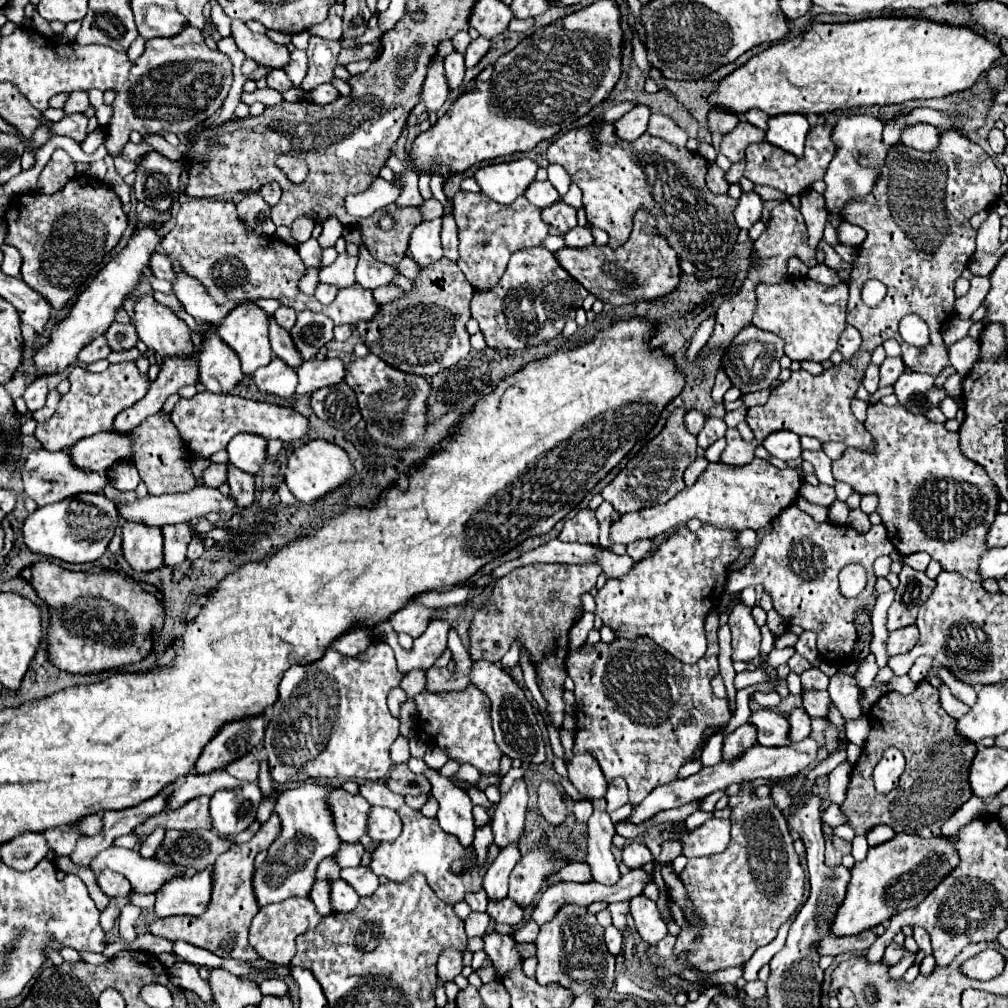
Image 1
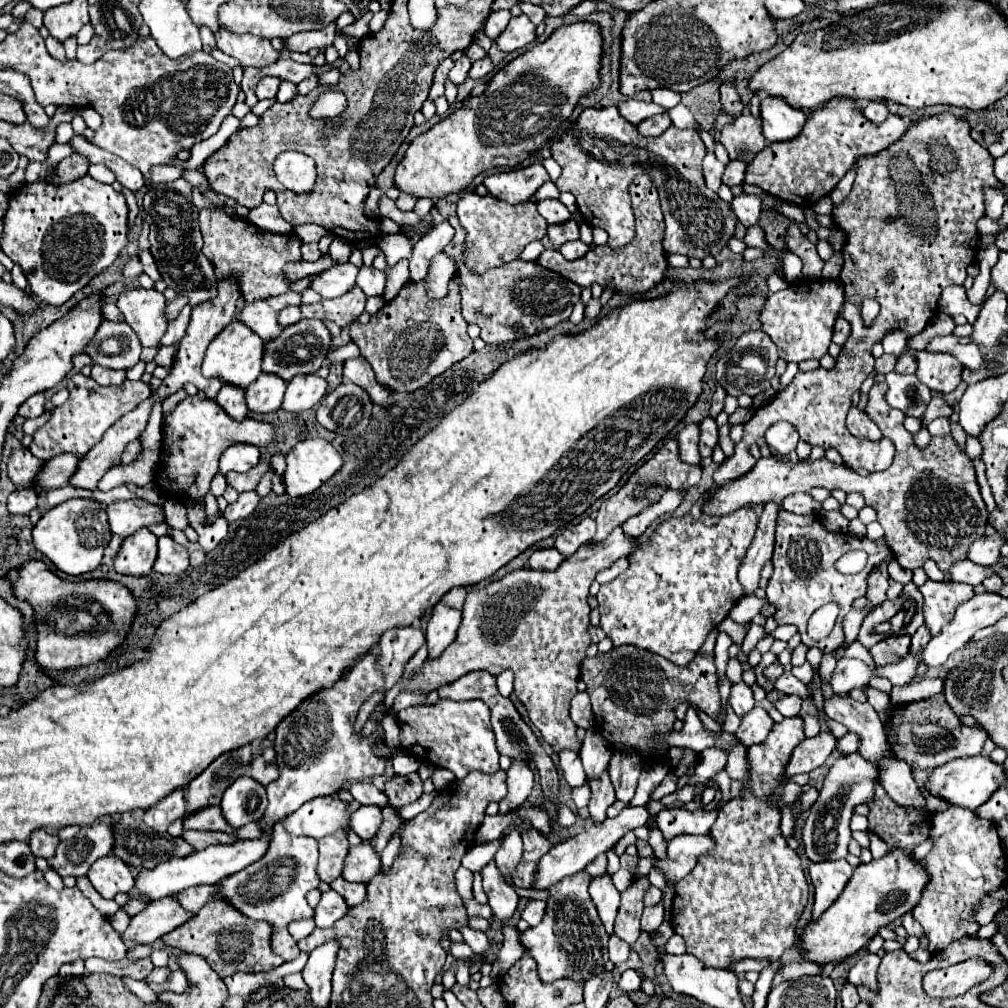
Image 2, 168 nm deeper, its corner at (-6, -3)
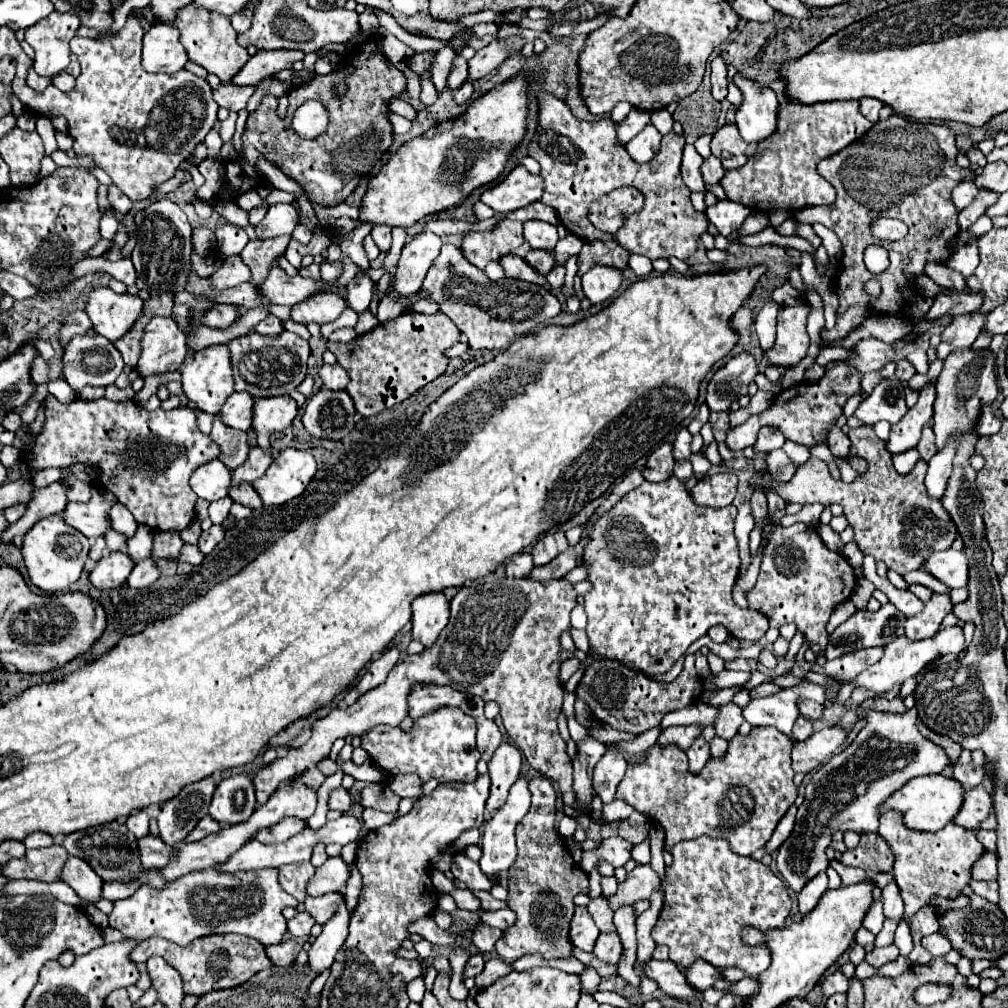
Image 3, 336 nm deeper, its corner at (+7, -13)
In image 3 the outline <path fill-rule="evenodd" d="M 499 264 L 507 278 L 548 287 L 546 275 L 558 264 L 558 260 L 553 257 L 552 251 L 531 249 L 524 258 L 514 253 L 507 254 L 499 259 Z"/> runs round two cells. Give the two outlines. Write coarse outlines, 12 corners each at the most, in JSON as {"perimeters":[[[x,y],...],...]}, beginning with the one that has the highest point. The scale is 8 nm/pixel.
{"perimeters":[[[533,249],[524,262],[541,275],[549,274],[558,260],[552,251]],[[511,253],[499,259],[505,277],[548,287],[546,275]]]}

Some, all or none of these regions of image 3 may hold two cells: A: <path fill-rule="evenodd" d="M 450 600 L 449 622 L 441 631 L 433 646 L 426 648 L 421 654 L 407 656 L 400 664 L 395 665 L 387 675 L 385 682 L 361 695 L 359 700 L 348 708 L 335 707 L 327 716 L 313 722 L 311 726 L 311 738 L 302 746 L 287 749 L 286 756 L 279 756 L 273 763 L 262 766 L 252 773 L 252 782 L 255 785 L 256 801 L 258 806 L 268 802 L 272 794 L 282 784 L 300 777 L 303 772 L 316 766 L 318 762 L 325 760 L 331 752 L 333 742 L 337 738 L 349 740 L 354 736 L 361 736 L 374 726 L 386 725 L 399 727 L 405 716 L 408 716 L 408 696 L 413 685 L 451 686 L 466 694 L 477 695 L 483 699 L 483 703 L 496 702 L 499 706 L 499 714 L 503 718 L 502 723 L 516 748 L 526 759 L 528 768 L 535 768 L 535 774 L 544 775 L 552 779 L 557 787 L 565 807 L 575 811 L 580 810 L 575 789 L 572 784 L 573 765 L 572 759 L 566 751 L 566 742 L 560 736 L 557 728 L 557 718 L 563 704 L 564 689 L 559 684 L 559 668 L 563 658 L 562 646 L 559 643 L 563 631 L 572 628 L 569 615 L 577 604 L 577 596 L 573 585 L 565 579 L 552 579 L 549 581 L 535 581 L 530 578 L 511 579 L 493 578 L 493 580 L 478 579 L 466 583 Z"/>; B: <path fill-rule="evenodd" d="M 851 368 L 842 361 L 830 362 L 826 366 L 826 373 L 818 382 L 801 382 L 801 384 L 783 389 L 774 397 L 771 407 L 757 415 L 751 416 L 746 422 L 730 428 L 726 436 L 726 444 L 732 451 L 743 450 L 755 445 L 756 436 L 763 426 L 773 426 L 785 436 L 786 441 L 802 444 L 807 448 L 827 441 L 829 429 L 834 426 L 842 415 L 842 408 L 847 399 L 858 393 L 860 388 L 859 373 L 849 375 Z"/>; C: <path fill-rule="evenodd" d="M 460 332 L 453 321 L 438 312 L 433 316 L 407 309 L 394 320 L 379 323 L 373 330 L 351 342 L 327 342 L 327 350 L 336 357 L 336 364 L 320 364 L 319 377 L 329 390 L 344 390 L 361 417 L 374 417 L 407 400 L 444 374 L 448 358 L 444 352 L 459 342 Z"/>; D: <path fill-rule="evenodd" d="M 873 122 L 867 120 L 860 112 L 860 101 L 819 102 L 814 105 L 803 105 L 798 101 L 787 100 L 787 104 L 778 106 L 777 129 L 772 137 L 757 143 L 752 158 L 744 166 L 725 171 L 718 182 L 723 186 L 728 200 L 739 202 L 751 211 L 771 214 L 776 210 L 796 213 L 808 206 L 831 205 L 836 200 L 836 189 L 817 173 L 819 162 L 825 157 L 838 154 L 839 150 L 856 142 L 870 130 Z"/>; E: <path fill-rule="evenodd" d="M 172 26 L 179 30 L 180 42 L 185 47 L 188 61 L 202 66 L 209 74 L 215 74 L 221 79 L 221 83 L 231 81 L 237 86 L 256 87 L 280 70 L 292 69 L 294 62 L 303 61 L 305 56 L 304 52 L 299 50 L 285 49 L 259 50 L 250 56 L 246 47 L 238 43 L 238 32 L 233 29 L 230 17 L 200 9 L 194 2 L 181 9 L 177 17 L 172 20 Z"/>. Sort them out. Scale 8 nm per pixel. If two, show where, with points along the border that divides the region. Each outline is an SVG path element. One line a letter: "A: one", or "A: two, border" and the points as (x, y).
A: one
B: one
C: two, border (336, 364), (348, 375), (348, 384), (344, 391)
D: one
E: two, border (250, 56), (240, 68), (230, 80)

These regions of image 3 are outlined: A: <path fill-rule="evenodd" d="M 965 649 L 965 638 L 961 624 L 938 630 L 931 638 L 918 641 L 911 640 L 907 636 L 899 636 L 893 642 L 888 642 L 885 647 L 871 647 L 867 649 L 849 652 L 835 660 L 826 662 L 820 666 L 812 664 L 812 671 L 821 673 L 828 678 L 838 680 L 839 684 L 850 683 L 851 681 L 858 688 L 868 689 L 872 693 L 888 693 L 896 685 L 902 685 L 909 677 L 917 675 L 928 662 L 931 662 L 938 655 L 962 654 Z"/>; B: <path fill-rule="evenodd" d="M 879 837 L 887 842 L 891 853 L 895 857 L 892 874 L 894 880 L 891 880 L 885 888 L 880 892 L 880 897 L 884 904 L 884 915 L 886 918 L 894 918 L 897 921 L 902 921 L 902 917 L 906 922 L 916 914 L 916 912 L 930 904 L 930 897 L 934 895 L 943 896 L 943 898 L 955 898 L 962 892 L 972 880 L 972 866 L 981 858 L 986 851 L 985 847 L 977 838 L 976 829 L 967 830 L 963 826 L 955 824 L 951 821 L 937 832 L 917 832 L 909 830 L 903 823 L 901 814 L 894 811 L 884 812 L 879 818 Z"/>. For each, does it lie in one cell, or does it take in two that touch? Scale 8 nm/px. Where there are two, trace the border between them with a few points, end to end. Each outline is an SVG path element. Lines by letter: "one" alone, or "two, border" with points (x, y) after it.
A: two, border (884, 647), (877, 661), (867, 667), (852, 681)
B: two, border (894, 879), (903, 900), (904, 915)

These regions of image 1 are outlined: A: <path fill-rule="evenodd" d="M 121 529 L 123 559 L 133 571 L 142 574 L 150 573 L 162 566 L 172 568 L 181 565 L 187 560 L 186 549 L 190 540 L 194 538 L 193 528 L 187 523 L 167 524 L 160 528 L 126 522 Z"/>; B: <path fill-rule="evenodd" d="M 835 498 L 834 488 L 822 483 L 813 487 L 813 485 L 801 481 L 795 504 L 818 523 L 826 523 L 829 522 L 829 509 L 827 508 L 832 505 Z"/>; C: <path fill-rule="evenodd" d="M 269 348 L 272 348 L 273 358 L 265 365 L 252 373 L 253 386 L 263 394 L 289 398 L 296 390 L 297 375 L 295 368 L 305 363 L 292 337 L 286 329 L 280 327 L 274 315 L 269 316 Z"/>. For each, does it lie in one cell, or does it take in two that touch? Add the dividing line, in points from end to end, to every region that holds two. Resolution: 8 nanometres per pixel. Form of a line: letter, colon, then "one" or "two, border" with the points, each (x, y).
A: two, border (161, 528), (162, 547), (163, 565)
B: two, border (797, 498), (800, 497), (809, 503), (827, 507)
C: two, border (273, 358), (281, 359), (294, 369)

